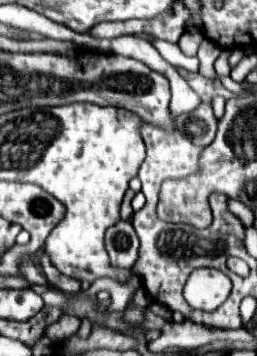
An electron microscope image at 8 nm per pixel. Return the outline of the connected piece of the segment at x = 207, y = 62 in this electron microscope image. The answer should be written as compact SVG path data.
M204 38L200 48L198 48L198 60L200 60L200 74L206 76L206 78L216 78L216 72L214 72L214 62L216 58L220 56L222 52L222 46L218 46L216 42L212 42L210 38Z

